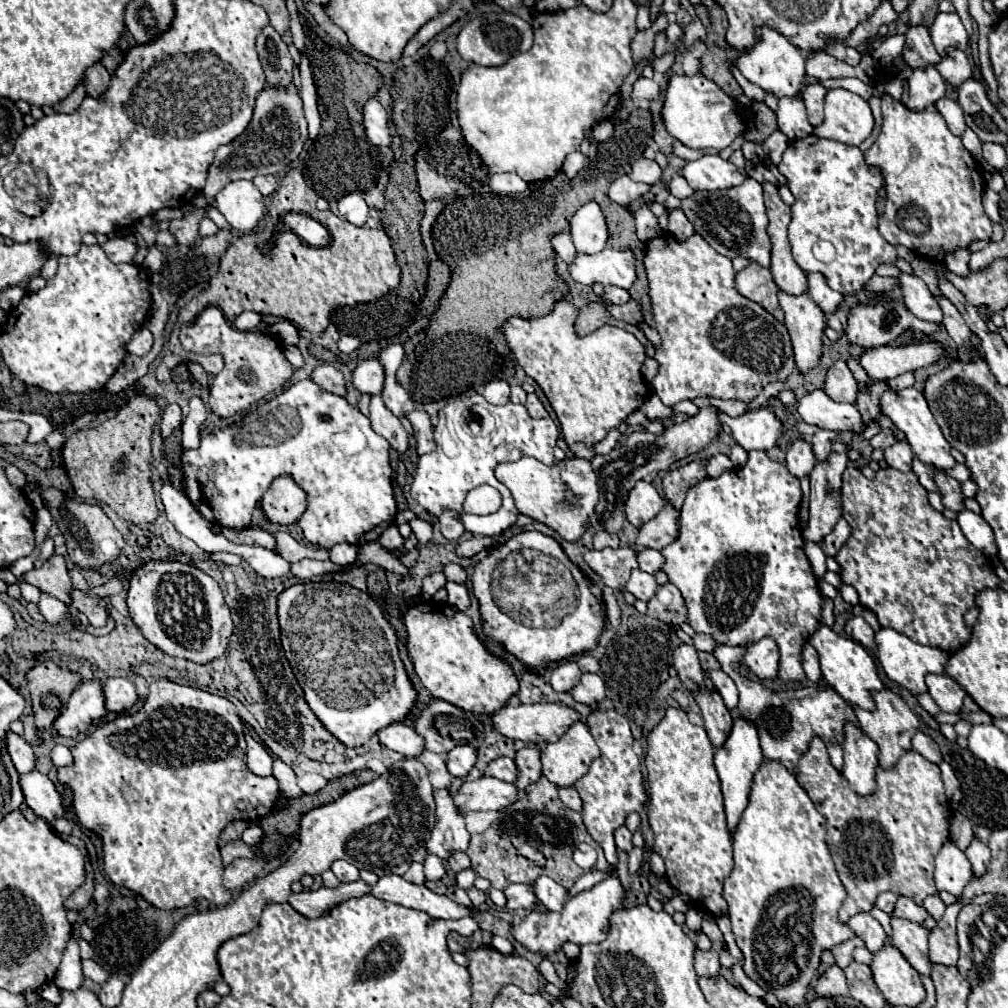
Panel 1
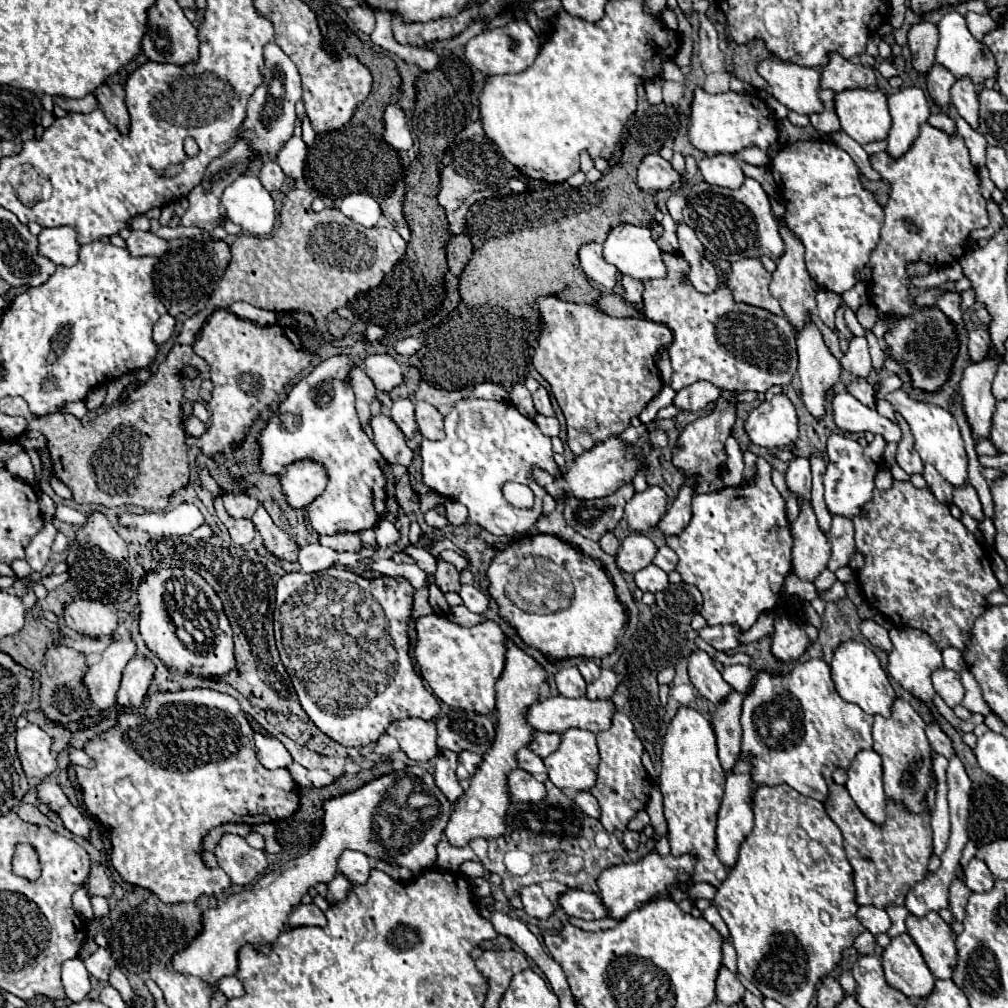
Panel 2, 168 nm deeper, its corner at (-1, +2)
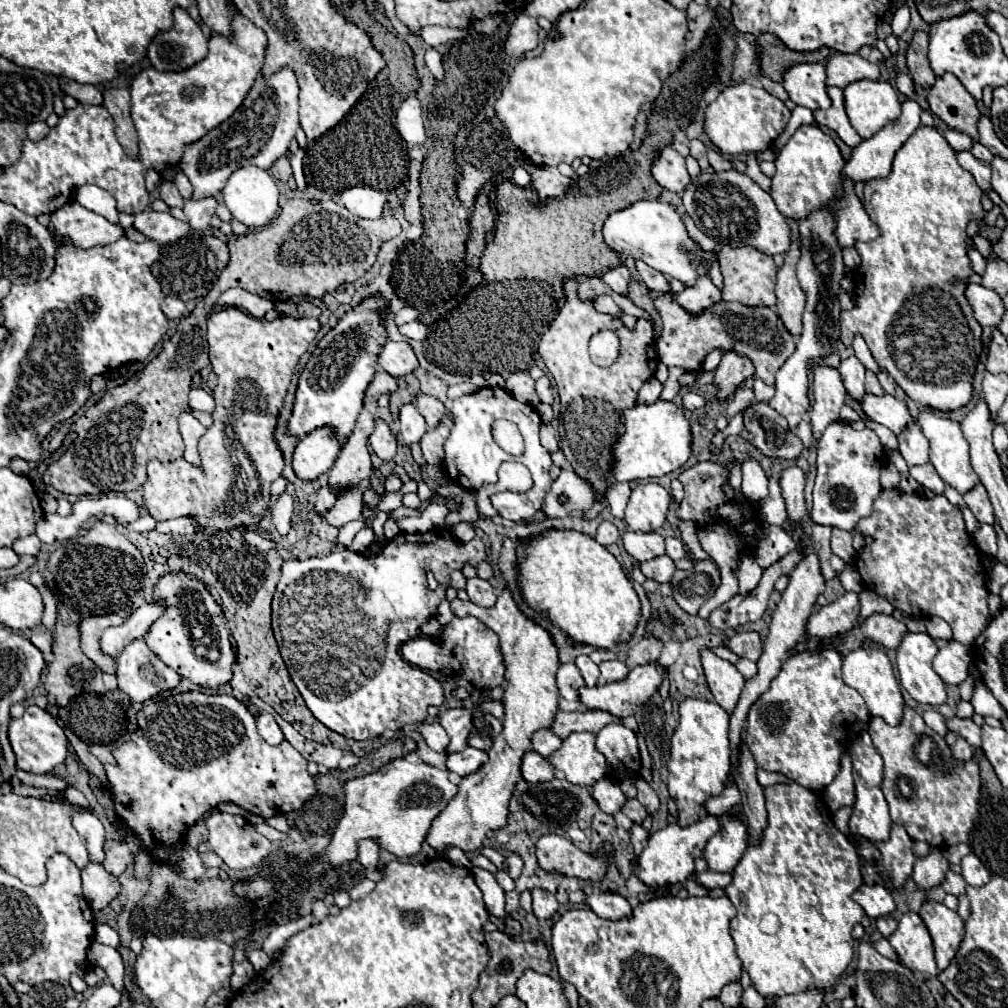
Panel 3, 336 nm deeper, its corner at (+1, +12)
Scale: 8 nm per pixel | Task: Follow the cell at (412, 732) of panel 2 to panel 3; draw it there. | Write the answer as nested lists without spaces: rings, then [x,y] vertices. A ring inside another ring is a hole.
[[[436,721],[434,723],[422,723],[418,729],[424,735],[430,749],[434,749],[438,753],[446,751],[446,747],[450,743],[450,737],[448,737],[448,733],[444,731],[444,727],[440,723],[436,723]]]

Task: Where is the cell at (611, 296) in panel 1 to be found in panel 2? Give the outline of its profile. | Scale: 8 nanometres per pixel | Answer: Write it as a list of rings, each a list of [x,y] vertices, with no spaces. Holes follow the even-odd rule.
[[[622,277],[620,279],[620,287],[622,287],[622,297],[626,303],[632,305],[640,305],[642,303],[642,281],[630,279],[630,277]]]

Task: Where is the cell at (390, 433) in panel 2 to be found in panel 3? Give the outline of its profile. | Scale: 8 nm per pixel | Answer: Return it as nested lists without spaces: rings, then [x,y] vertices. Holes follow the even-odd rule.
[[[376,421],[374,433],[368,439],[372,451],[382,459],[382,461],[390,461],[396,455],[396,437],[392,435],[390,427],[384,421]]]

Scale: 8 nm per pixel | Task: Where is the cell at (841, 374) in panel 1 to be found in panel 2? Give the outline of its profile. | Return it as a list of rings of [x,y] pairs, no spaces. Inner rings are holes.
[[[856,379],[852,383],[846,385],[846,391],[856,397],[862,405],[872,405],[872,399],[874,399],[874,389],[872,385],[866,381],[866,379]]]

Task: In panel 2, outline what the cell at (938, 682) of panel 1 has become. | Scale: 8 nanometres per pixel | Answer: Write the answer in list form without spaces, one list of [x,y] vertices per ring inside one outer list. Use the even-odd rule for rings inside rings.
[[[950,669],[934,671],[932,673],[932,685],[934,685],[936,693],[946,701],[948,707],[954,707],[954,705],[962,703],[964,687],[962,687],[956,671],[950,671]]]

